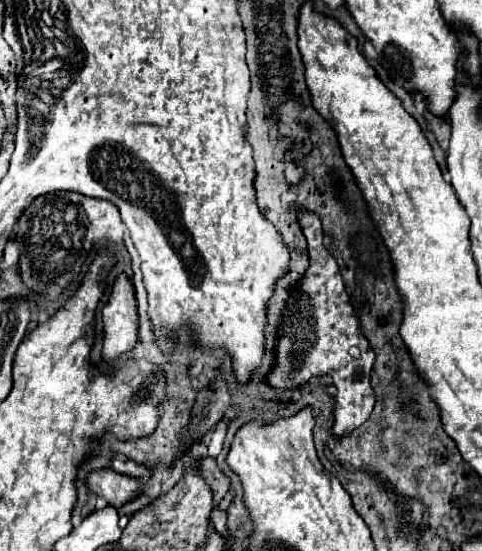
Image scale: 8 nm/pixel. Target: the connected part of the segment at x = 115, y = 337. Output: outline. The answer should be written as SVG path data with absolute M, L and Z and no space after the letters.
M119 276L113 284L109 302L103 308L105 324L105 360L117 360L119 354L129 352L137 342L137 300L133 284L127 276Z

